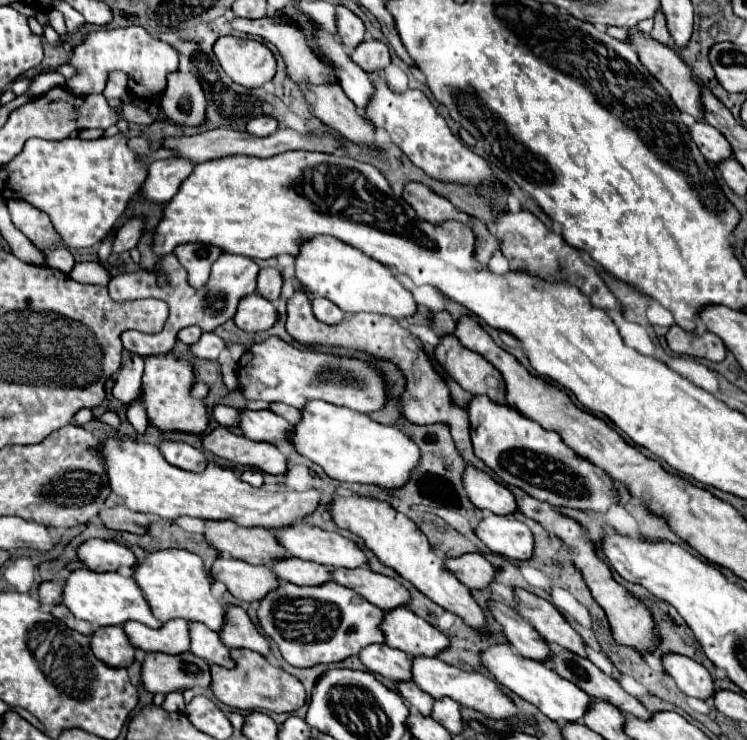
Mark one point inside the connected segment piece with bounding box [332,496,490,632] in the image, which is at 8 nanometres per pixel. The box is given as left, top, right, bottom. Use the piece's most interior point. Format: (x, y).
(395, 539)

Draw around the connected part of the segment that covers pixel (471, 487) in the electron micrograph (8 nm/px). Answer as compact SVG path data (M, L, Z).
M466 466L464 488L472 504L482 510L490 510L492 514L498 514L498 516L510 516L518 512L514 494L502 484L494 482L486 472L476 470L474 466Z

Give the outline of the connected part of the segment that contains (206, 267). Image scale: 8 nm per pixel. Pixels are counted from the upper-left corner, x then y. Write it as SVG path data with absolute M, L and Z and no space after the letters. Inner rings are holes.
M194 242L194 244L180 244L174 250L174 254L178 256L180 264L186 268L188 278L190 278L190 286L200 288L206 284L208 274L210 274L210 266L222 254L222 250L218 246Z

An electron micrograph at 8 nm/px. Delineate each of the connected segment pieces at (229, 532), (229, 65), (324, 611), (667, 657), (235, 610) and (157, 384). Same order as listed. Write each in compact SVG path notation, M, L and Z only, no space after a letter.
M208 520L206 540L222 554L252 564L270 564L274 560L290 556L286 548L280 546L274 532L266 528L242 528L234 522Z
M222 36L214 44L214 54L222 70L246 88L260 88L276 74L274 54L256 40Z
M280 582L280 586L260 602L258 618L262 630L278 644L284 660L296 668L342 662L350 656L358 656L360 650L370 644L384 642L380 630L384 612L336 582L314 588Z
M664 654L662 664L686 696L692 696L698 700L708 700L714 696L716 686L702 664L680 654Z
M228 606L228 622L222 628L220 638L228 648L246 648L262 654L264 658L268 658L270 654L268 640L258 632L248 614L238 606Z
M156 354L146 356L146 370L142 376L142 402L148 414L150 426L158 428L158 432L186 432L194 436L202 436L210 424L208 406L204 398L194 398L192 386L196 384L194 368L188 360L176 354Z

